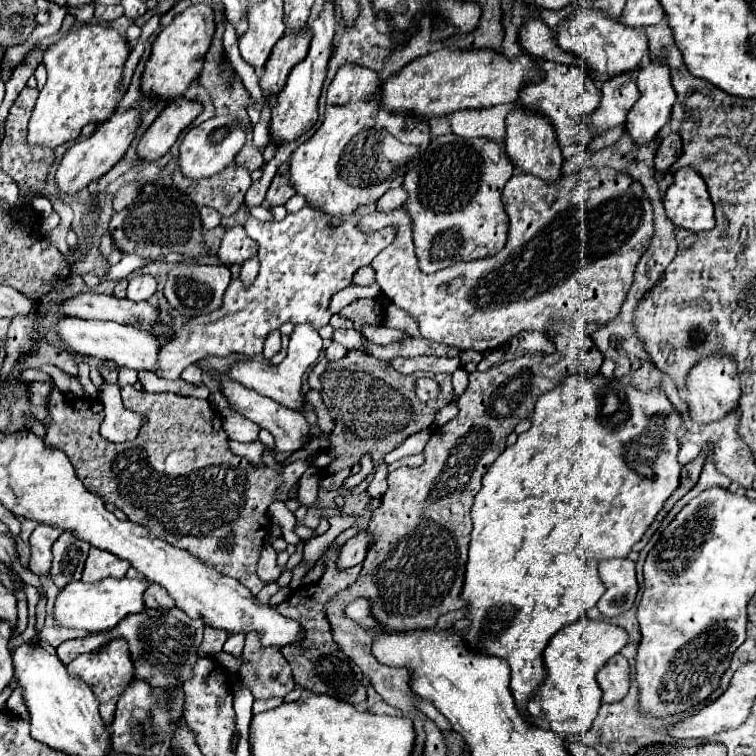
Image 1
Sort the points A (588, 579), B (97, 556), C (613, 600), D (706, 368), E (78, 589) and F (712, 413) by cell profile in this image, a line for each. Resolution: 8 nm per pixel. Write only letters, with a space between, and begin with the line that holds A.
A
B
C
D F
E

